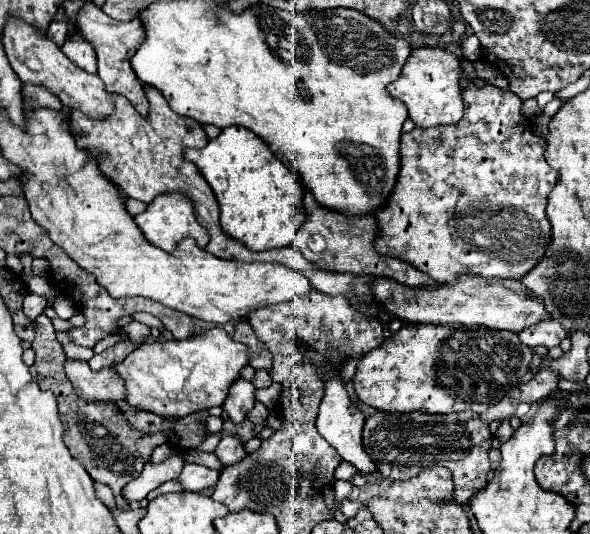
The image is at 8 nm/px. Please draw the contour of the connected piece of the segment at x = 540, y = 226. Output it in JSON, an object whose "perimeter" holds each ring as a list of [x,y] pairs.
{"perimeter":[[[465,62],[465,75],[469,79],[469,85],[462,91],[464,102],[463,118],[459,120],[459,124],[451,124],[447,128],[419,128],[407,132],[401,136],[401,172],[399,172],[399,180],[397,186],[389,198],[389,204],[383,212],[377,212],[377,220],[379,220],[379,240],[375,240],[375,248],[379,248],[383,254],[399,258],[403,262],[409,262],[413,268],[417,268],[419,272],[431,276],[433,280],[441,282],[441,284],[455,284],[459,280],[461,274],[469,274],[469,276],[481,276],[481,278],[501,278],[501,280],[521,280],[531,268],[535,268],[539,264],[539,260],[543,258],[545,250],[551,244],[551,224],[545,216],[545,206],[547,206],[547,196],[549,192],[555,188],[557,184],[557,172],[547,166],[543,152],[547,142],[537,136],[529,122],[525,120],[525,116],[521,114],[521,100],[503,88],[485,84],[485,86],[477,86],[473,81],[476,79],[476,72],[469,62]]]}

